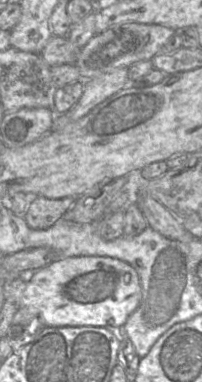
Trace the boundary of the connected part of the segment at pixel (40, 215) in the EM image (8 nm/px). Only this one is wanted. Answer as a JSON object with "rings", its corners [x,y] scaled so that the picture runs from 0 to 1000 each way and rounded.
{"rings":[[[188,510],[149,534],[119,571],[163,599],[233,599],[307,573],[376,518],[248,521]]]}

